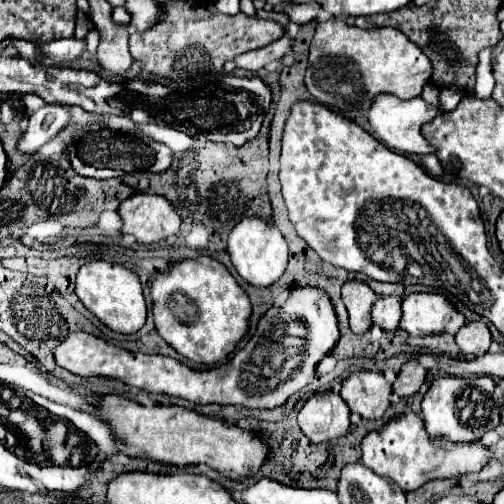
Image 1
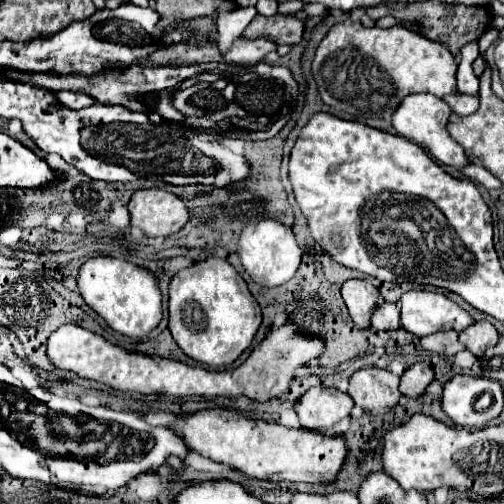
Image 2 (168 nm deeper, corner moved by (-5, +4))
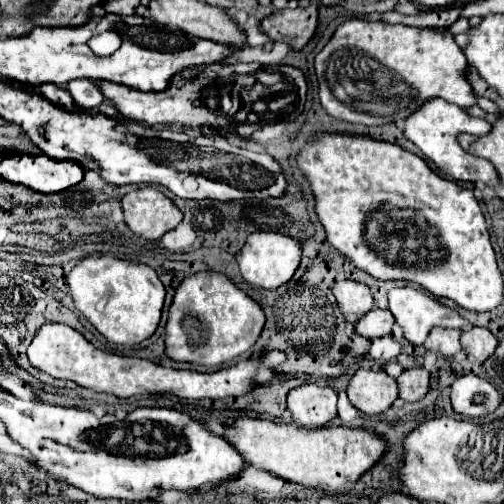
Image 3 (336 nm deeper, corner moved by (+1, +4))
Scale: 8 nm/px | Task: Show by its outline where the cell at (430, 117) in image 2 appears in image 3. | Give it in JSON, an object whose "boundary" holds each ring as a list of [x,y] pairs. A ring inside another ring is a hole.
{"boundary":[[[441,97],[427,99],[417,111],[413,111],[405,119],[405,125],[403,125],[405,137],[411,139],[421,149],[425,159],[433,161],[451,179],[455,179],[455,181],[483,181],[487,185],[499,181],[493,165],[487,159],[479,159],[479,157],[469,155],[467,151],[463,151],[461,145],[457,143],[457,135],[459,133],[485,135],[485,133],[489,133],[489,129],[491,129],[489,121],[477,119],[477,117],[469,117],[461,107],[457,107],[453,103],[447,103]]]}

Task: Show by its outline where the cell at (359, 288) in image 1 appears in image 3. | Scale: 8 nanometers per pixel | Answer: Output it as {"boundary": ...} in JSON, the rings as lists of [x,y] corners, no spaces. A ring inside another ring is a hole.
{"boundary":[[[337,281],[333,287],[333,295],[345,321],[353,325],[375,307],[369,287],[357,281]]]}

